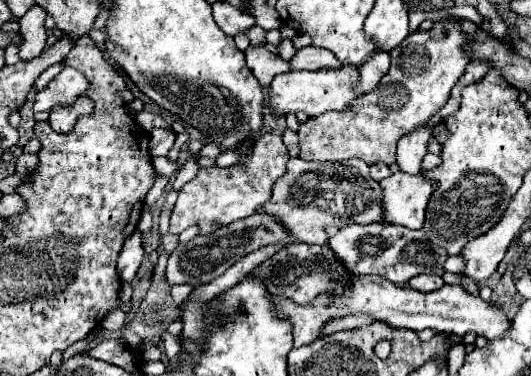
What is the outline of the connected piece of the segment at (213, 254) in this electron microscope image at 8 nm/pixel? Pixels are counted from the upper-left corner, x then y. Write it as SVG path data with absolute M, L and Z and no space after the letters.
M250 215L246 219L220 227L212 235L196 235L188 243L178 243L178 247L168 257L166 279L172 285L188 283L192 287L210 283L212 279L216 279L216 275L222 275L228 267L232 267L238 259L246 257L248 253L256 251L258 247L278 243L278 241L296 243L296 239L290 237L288 231L284 227L280 227L280 223L276 223L270 215Z

